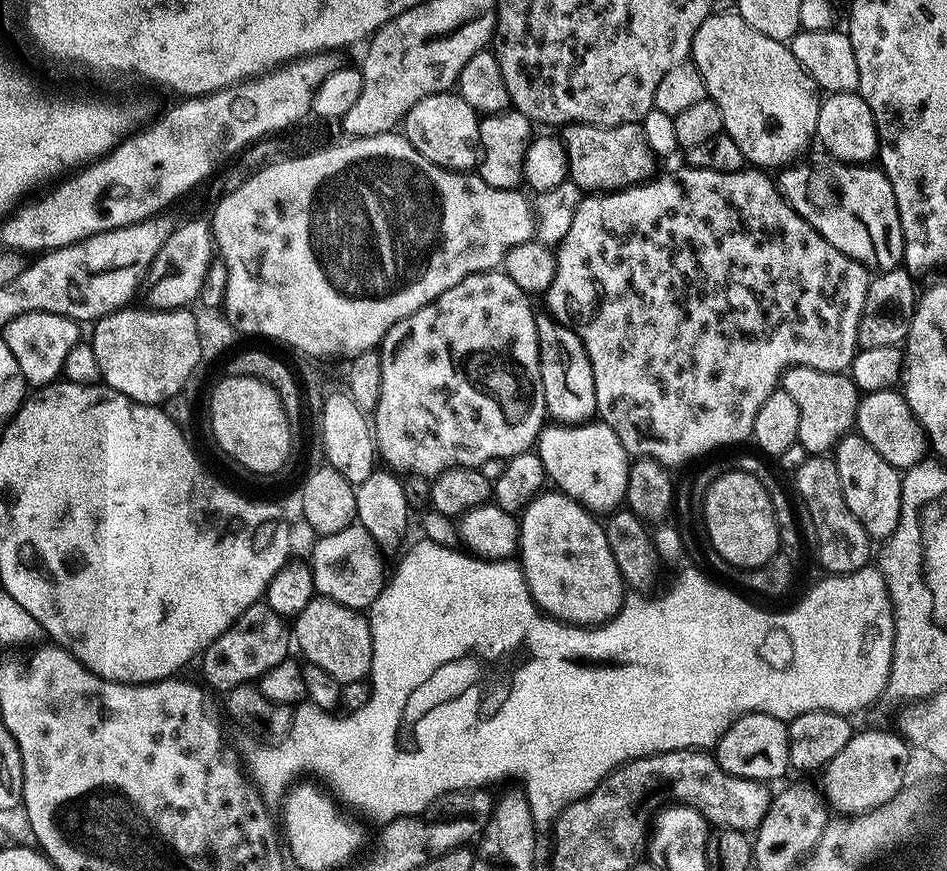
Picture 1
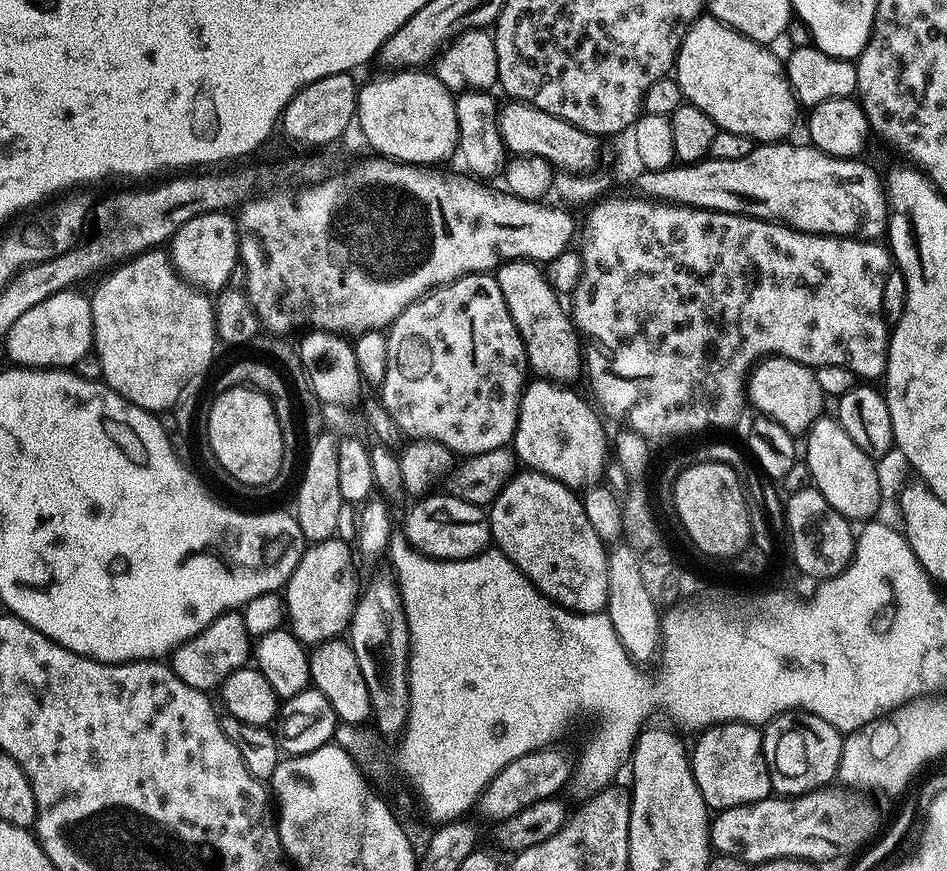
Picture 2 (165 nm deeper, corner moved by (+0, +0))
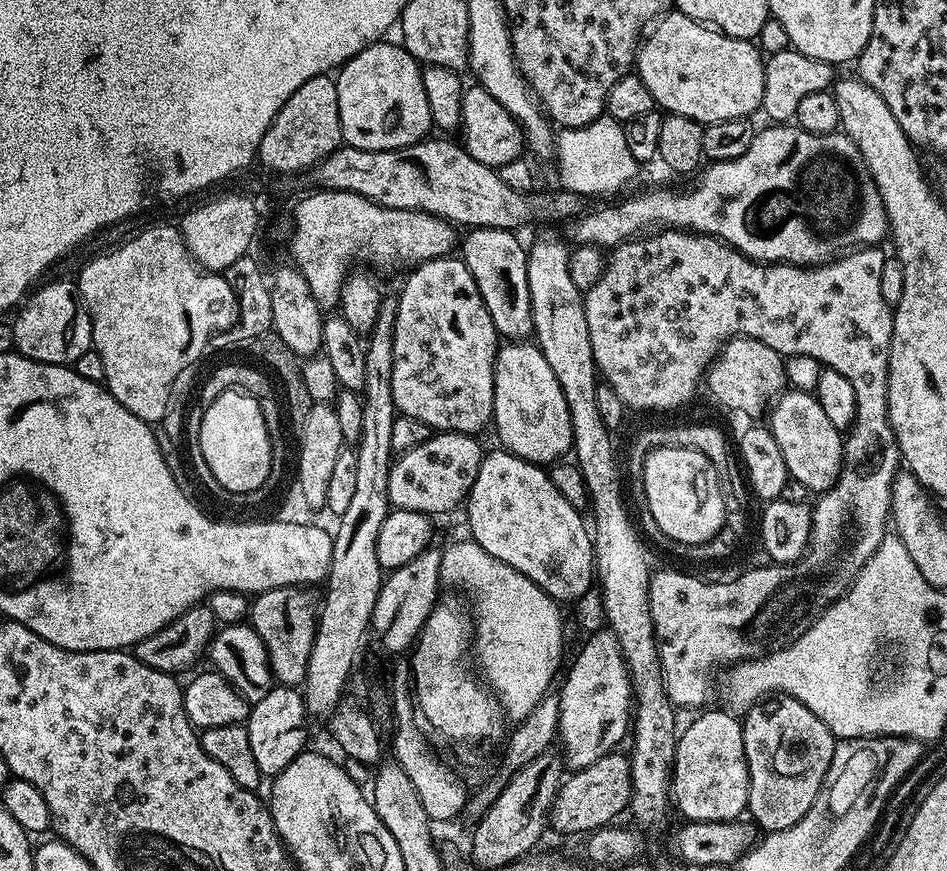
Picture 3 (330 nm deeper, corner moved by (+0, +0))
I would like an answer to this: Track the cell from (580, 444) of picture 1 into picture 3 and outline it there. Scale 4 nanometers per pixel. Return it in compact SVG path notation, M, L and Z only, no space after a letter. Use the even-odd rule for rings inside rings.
M508 342L496 353L494 429L507 451L532 464L551 465L572 452L572 423L566 394L550 370L550 362L532 342Z

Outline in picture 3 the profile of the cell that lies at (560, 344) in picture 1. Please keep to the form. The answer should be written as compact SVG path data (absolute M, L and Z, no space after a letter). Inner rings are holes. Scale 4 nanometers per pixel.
M473 228L471 231L467 233L468 237L463 237L462 240L462 248L464 244L464 253L462 253L462 259L464 264L470 270L470 274L474 278L474 282L478 286L478 290L482 294L482 302L486 302L486 310L490 310L490 318L494 322L494 326L496 327L497 333L501 337L507 338L509 341L512 342L520 342L523 341L525 338L531 337L533 335L532 331L532 307L530 306L530 286L528 285L528 279L526 278L526 262L528 261L528 254L525 248L525 245L522 243L520 245L520 240L515 231L506 229L506 228Z

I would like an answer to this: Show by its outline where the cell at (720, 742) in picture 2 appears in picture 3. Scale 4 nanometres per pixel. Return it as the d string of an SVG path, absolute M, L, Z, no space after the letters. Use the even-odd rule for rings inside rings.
M704 710L688 729L679 733L676 742L676 753L672 763L672 782L670 800L678 811L684 815L685 821L722 822L723 820L739 820L745 815L748 807L748 763L744 750L744 725L736 720L731 711L708 712Z

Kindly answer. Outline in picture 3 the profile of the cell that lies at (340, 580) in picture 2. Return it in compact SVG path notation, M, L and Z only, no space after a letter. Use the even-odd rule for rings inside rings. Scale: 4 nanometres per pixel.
M300 586L265 588L250 604L252 628L266 646L273 677L284 686L303 685L306 678L306 666L314 646L318 615L317 601L312 601L308 592L311 591Z

